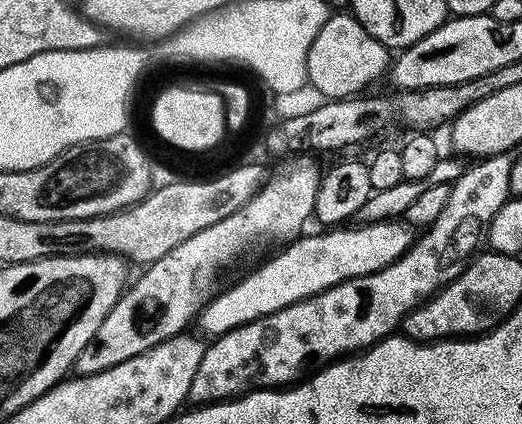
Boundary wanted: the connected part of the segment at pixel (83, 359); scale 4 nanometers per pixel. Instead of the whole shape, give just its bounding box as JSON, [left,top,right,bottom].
[73,158,322,375]

